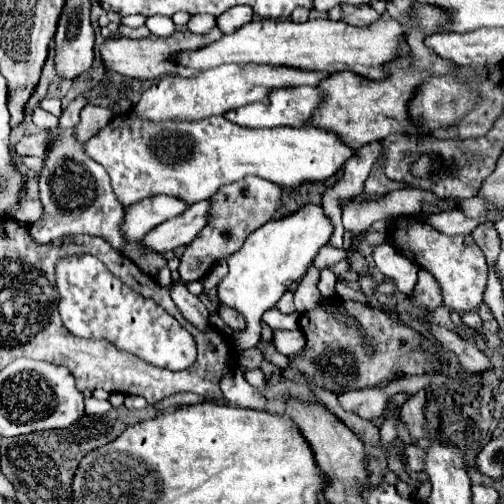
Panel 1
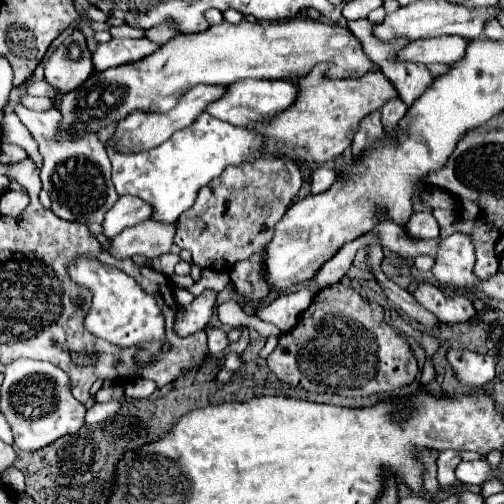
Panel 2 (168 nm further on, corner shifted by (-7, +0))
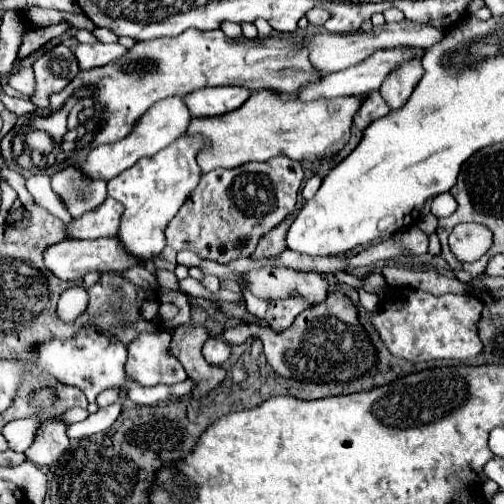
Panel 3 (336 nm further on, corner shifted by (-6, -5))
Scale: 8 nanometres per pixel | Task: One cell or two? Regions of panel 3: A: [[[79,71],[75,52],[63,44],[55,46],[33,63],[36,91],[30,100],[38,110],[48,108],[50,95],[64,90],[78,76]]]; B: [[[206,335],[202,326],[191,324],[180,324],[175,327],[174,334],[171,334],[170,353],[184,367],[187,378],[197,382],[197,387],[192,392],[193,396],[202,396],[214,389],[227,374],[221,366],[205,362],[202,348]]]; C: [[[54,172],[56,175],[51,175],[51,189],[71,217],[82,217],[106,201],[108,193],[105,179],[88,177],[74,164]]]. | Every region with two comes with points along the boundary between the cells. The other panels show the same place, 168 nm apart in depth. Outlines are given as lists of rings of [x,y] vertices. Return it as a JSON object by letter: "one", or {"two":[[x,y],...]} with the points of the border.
{"A":"one","B":"one","C":"one"}

